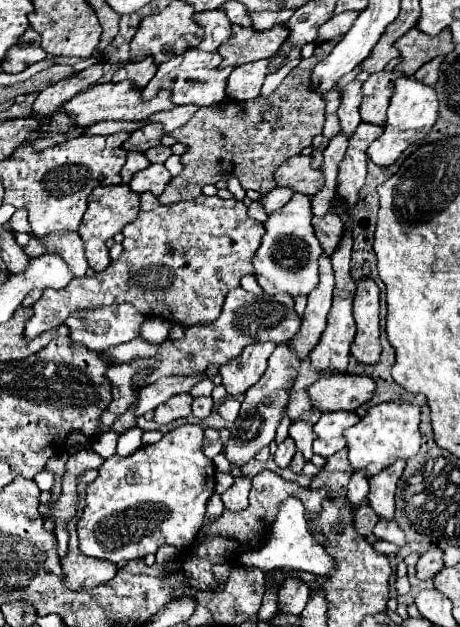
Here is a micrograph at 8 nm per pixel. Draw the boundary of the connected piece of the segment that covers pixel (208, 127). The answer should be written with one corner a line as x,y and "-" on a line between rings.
338,38
316,44
314,54
302,60
274,90
272,102
264,96
258,96
244,104
232,102
226,108
200,108
184,126
170,132
170,136
174,136
178,142
188,146
188,152
181,156
184,170
179,176
170,180
158,200
162,204
170,204
170,202
196,198
202,194
202,188
206,184
216,184
218,180
222,180
222,172
240,178
244,190
256,190
260,194
268,194
272,188
276,188
272,176
274,170
286,158
298,156
306,146
310,146
316,134
322,134
322,126
326,120
324,116
326,102
310,94
308,78
310,78
310,70
330,54
336,42

